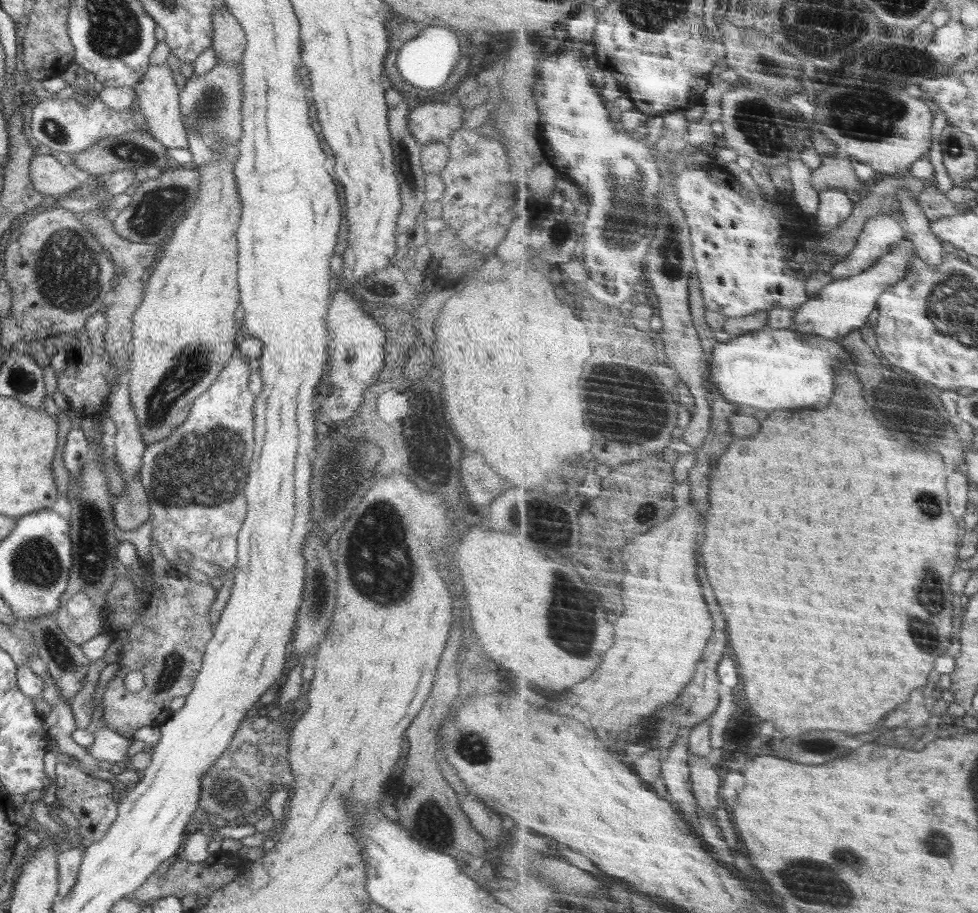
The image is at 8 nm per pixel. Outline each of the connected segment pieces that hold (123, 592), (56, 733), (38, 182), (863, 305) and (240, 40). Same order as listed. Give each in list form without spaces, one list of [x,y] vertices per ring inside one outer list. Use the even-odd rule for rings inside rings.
[[[138,558],[140,565],[145,571],[144,578],[146,585],[145,592],[138,594],[139,589],[131,578],[130,570],[126,570],[124,576],[118,574],[117,581],[107,594],[108,615],[106,623],[108,632],[114,639],[122,644],[122,654],[118,661],[120,670],[118,670],[108,685],[104,689],[103,718],[108,723],[110,730],[114,730],[122,736],[131,739],[134,735],[134,729],[140,727],[160,727],[171,716],[168,709],[170,701],[176,696],[186,696],[194,688],[196,675],[201,670],[203,663],[203,654],[212,638],[213,628],[210,623],[210,608],[217,598],[217,590],[211,584],[204,582],[194,582],[186,573],[170,568],[167,575],[154,578],[152,563]],[[133,670],[140,670],[144,676],[145,685],[138,692],[131,692],[124,686],[124,678]]]
[[[30,653],[28,655],[28,668],[42,678],[44,682],[44,690],[42,691],[42,699],[50,704],[50,714],[44,719],[44,728],[48,734],[56,742],[56,752],[60,754],[66,754],[74,760],[78,760],[80,768],[85,773],[90,770],[96,770],[96,768],[102,768],[102,770],[112,770],[114,763],[110,761],[103,761],[90,755],[88,751],[82,746],[79,746],[72,739],[72,732],[76,730],[76,721],[74,720],[74,713],[72,707],[68,704],[68,701],[60,695],[58,691],[58,685],[54,683],[52,675],[49,673],[46,662],[42,660],[42,657],[36,653]]]
[[[44,154],[32,158],[30,179],[34,188],[50,200],[72,195],[82,184],[73,171],[68,171],[54,156]]]
[[[906,232],[906,238],[892,248],[877,264],[863,274],[848,279],[834,280],[833,283],[822,288],[822,292],[815,299],[810,299],[798,309],[796,322],[792,328],[806,335],[820,335],[828,339],[840,339],[851,331],[862,328],[869,323],[870,314],[879,306],[880,297],[890,287],[899,286],[905,275],[910,271],[912,257],[916,253],[914,242]]]
[[[226,6],[221,7],[213,17],[214,36],[212,49],[216,52],[217,61],[241,64],[247,41],[242,26],[234,19]]]

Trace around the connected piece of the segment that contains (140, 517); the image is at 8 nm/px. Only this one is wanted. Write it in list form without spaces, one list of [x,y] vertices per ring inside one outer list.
[[[138,480],[128,483],[112,504],[114,519],[123,531],[135,531],[149,520],[148,500]]]

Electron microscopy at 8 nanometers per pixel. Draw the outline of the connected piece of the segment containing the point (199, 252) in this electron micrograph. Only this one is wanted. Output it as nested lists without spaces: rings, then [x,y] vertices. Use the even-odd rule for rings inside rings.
[[[210,144],[210,149],[224,153],[218,162],[198,166],[200,192],[190,212],[174,226],[172,235],[165,241],[165,253],[147,272],[144,296],[133,314],[133,328],[128,367],[130,404],[136,414],[140,438],[146,446],[170,436],[180,424],[184,424],[192,398],[200,396],[220,374],[224,364],[237,353],[238,342],[243,335],[241,323],[234,319],[239,306],[237,230],[242,214],[233,168],[238,150],[228,144]]]

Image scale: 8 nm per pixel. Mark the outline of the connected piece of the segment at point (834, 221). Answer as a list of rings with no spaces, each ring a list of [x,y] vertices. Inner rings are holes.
[[[844,189],[824,190],[820,193],[820,198],[820,211],[816,214],[818,228],[836,230],[853,215],[855,204]]]

